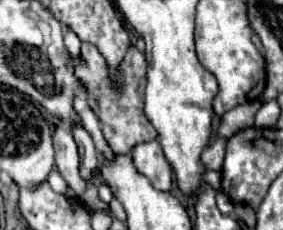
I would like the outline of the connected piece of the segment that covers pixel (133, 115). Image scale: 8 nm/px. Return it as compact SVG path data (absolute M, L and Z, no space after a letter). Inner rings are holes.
M82 42L80 54L82 54L82 64L76 68L76 76L80 78L80 82L88 90L88 104L96 112L96 116L100 118L102 132L104 132L104 138L108 140L110 148L120 154L126 154L136 144L156 140L158 132L154 130L154 126L150 124L150 120L144 116L144 110L142 110L144 108L144 86L146 86L146 58L144 58L144 54L136 46L128 48L128 52L118 68L120 88L116 88L110 82L110 68L96 46Z

